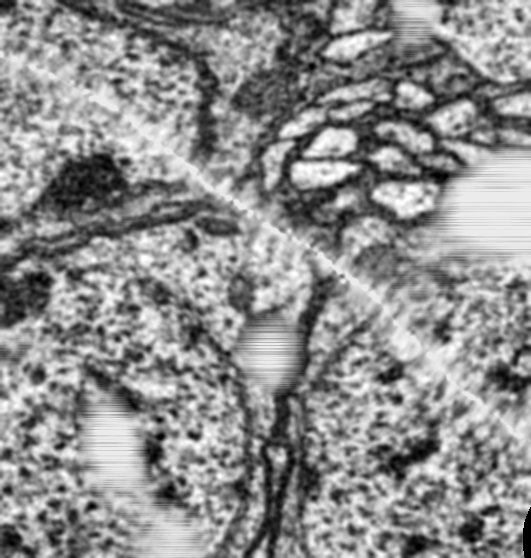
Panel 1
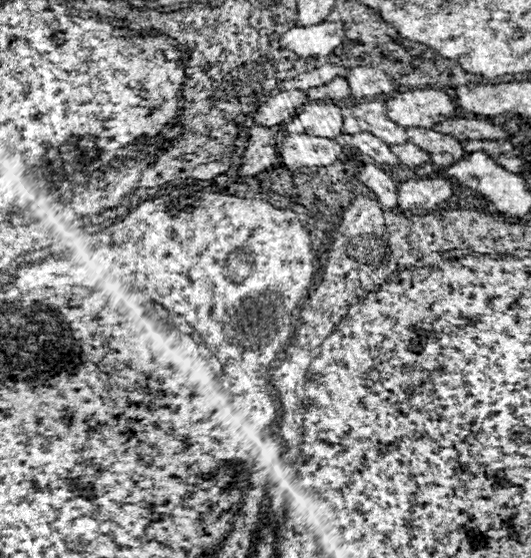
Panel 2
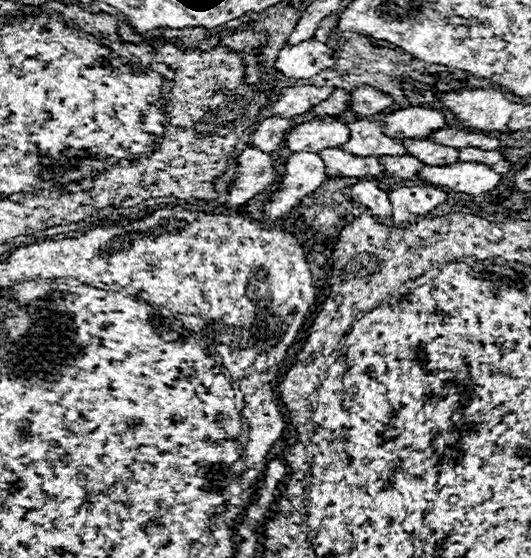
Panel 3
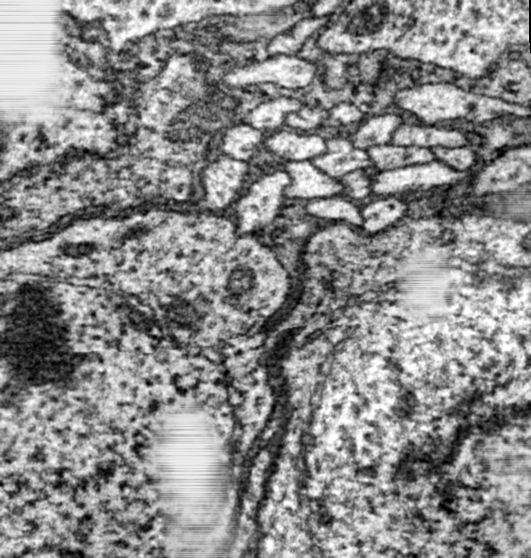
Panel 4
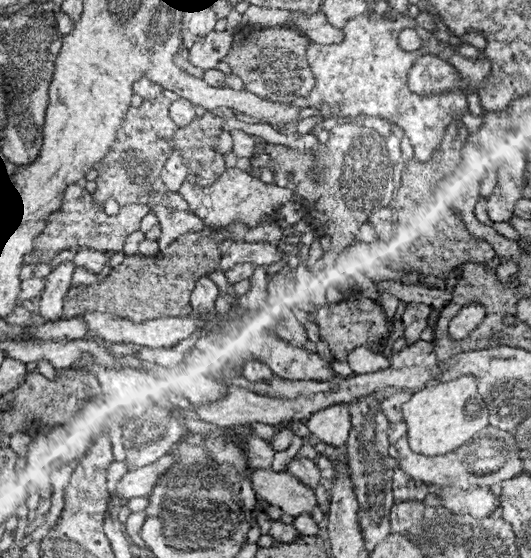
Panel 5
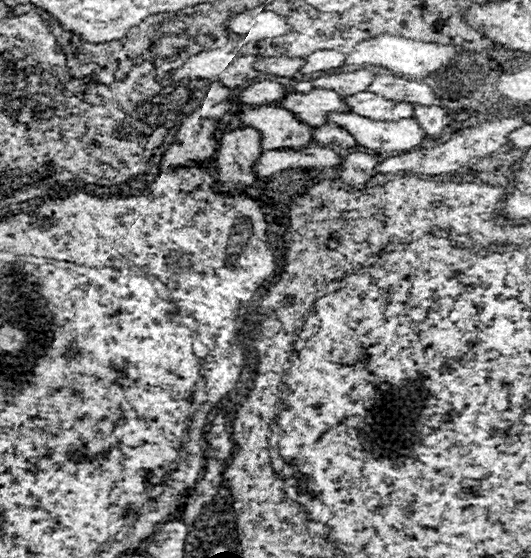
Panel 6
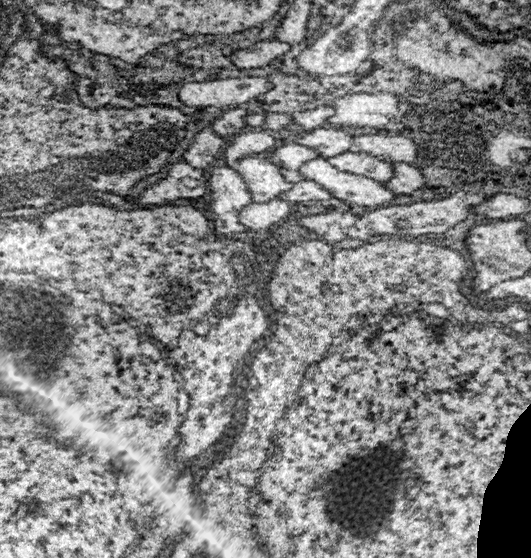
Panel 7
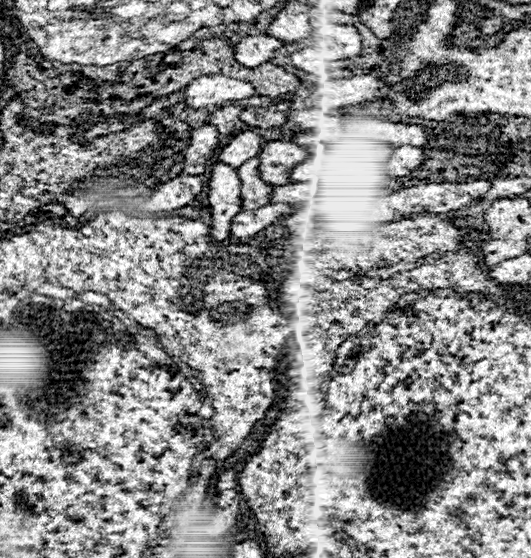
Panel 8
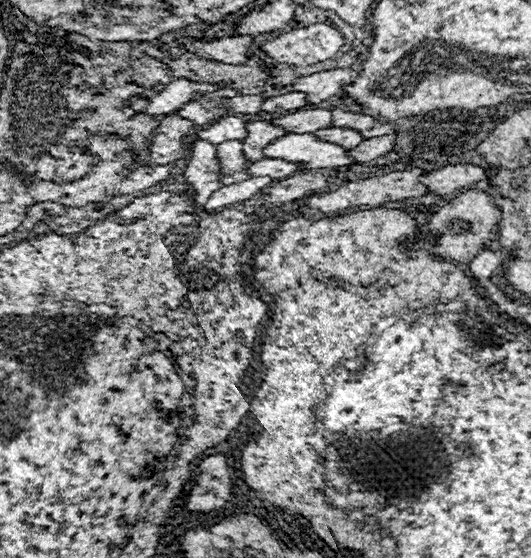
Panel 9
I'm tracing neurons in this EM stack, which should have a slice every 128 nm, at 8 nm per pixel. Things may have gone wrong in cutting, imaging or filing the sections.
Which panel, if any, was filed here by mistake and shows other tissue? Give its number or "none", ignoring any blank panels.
5

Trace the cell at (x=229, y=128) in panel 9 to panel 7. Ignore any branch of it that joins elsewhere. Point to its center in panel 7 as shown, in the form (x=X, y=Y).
(x=248, y=144)

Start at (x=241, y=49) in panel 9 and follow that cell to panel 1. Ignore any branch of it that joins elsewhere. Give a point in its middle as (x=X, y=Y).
(x=356, y=10)

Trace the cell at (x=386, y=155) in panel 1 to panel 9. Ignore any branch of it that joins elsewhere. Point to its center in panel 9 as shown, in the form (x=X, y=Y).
(x=235, y=167)

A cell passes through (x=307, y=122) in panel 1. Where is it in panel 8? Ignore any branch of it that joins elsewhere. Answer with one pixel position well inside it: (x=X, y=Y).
(x=203, y=142)

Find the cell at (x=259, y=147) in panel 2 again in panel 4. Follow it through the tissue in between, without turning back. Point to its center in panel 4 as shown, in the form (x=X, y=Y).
(x=224, y=183)

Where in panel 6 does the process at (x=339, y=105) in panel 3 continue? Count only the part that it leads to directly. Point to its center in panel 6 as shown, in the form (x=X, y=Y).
(x=287, y=67)

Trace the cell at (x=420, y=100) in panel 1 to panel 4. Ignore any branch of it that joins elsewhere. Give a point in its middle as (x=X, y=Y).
(x=345, y=114)

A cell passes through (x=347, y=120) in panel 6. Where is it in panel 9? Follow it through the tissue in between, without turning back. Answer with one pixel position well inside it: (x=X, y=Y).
(x=305, y=148)

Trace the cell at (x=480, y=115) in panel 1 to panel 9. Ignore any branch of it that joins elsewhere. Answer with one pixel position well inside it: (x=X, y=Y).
(x=307, y=120)

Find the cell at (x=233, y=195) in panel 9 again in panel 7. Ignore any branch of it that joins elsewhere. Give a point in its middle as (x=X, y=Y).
(x=260, y=216)

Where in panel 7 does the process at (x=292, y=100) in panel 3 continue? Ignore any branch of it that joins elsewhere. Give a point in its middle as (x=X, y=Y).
(x=232, y=123)

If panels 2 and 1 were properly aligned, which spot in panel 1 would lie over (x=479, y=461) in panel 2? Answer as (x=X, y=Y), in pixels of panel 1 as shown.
(x=489, y=484)

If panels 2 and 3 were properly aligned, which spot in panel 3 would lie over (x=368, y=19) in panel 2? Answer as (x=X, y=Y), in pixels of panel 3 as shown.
(x=390, y=37)

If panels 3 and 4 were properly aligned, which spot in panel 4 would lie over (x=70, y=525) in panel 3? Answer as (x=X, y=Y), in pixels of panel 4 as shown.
(x=76, y=519)

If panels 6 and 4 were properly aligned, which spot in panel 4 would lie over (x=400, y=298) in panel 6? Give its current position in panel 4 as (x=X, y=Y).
(x=436, y=335)

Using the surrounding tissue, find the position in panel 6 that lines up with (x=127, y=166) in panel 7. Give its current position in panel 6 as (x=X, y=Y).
(x=110, y=155)

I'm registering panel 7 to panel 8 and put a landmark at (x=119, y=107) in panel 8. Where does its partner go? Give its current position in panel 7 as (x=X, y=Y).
(x=105, y=99)

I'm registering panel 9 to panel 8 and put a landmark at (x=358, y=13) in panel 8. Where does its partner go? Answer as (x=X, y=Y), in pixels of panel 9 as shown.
(x=354, y=5)

